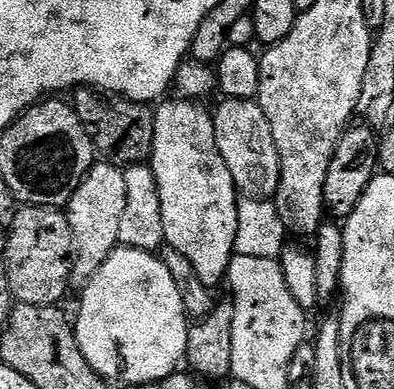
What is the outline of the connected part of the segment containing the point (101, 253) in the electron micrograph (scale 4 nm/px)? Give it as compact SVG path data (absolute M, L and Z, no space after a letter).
M105 159L95 160L86 177L76 187L72 199L64 206L64 212L74 240L74 260L70 270L70 283L85 287L100 271L100 267L119 248L120 215L124 215L124 203L128 197L124 172L119 166Z

